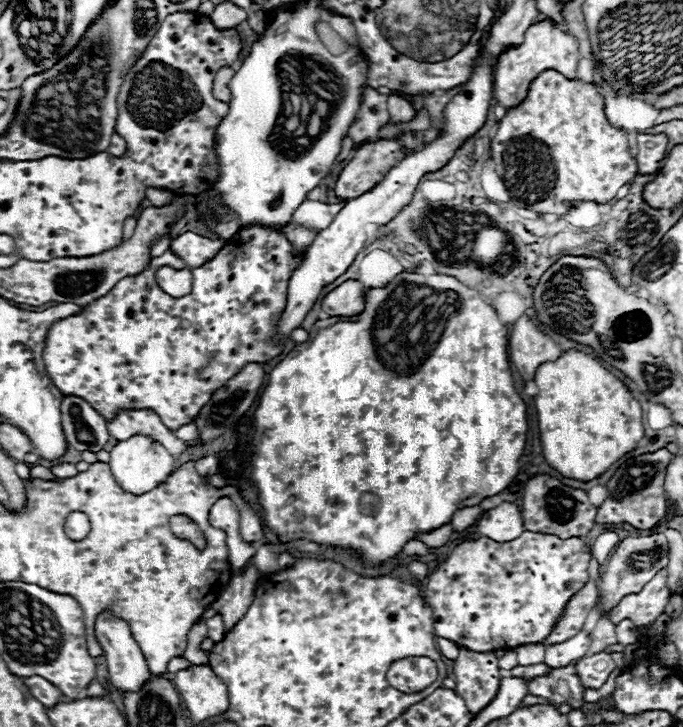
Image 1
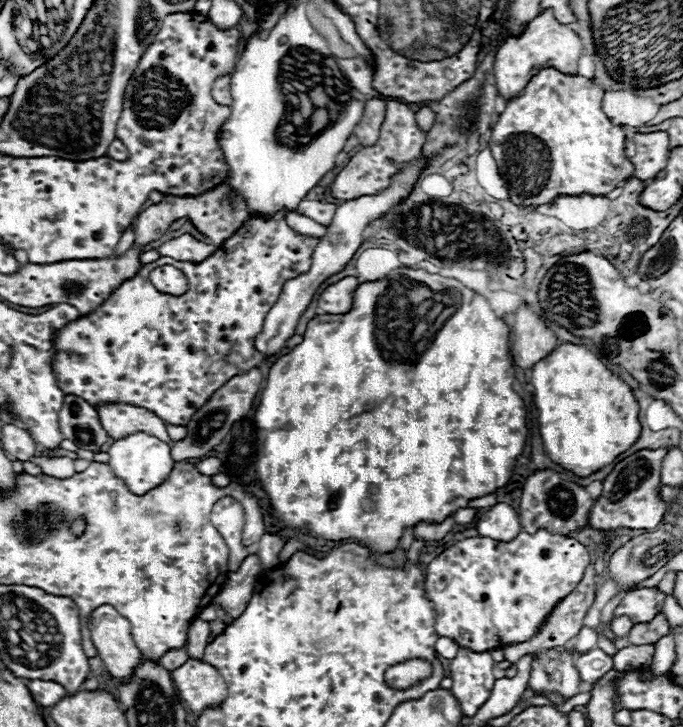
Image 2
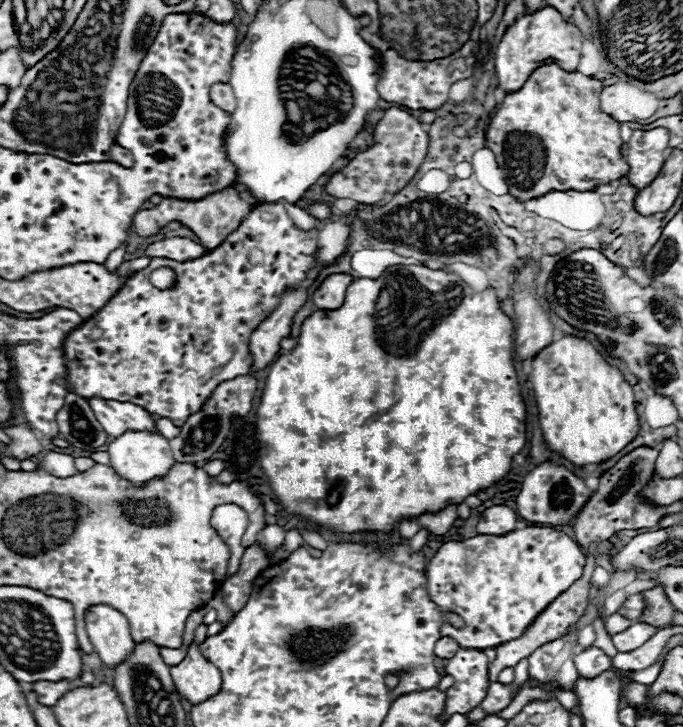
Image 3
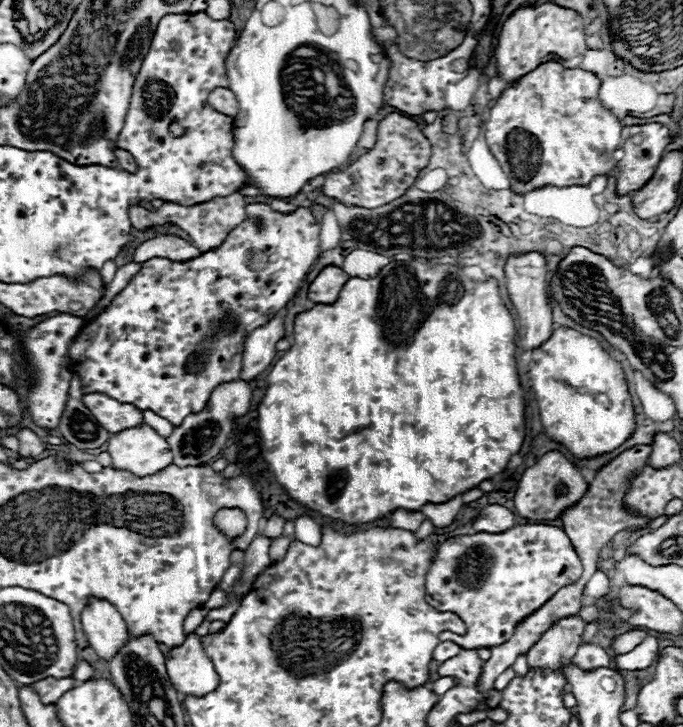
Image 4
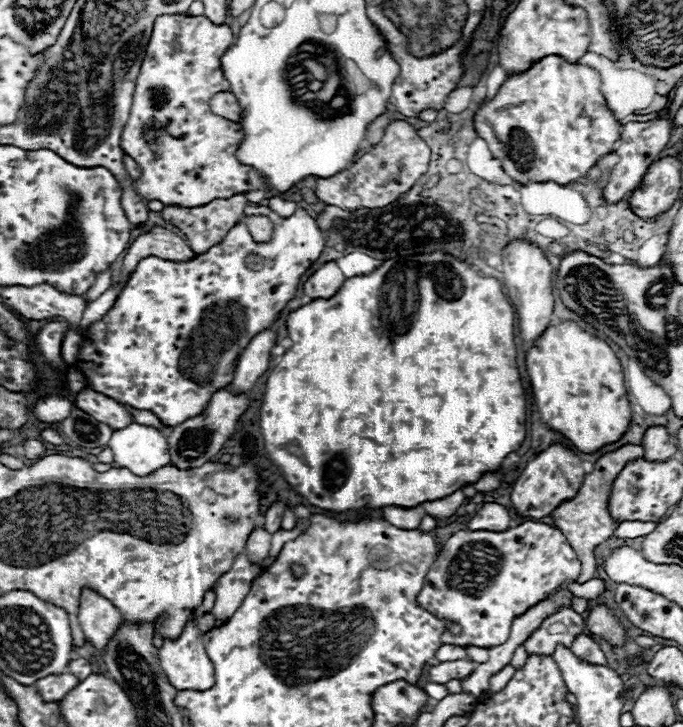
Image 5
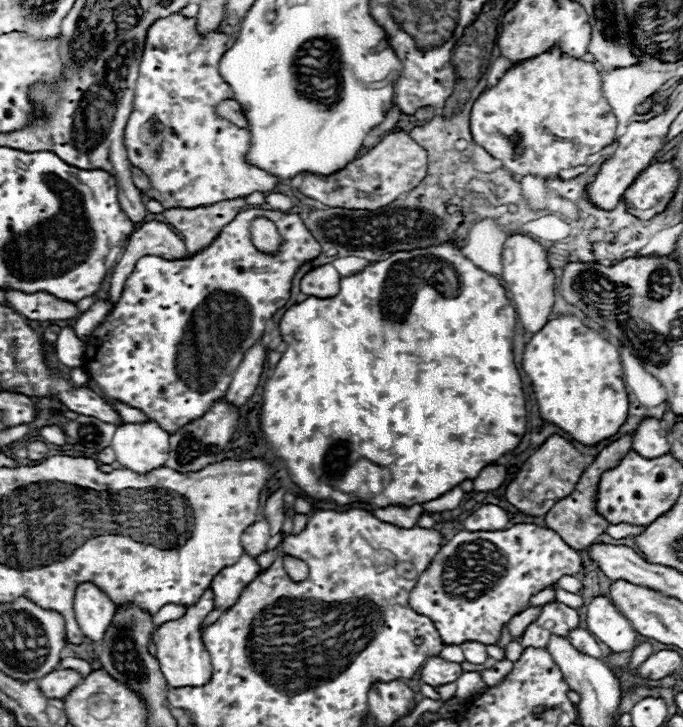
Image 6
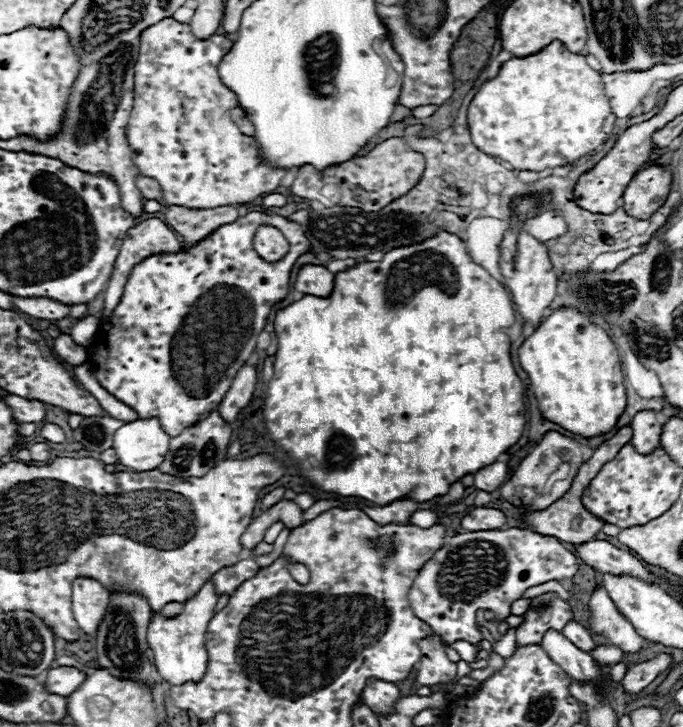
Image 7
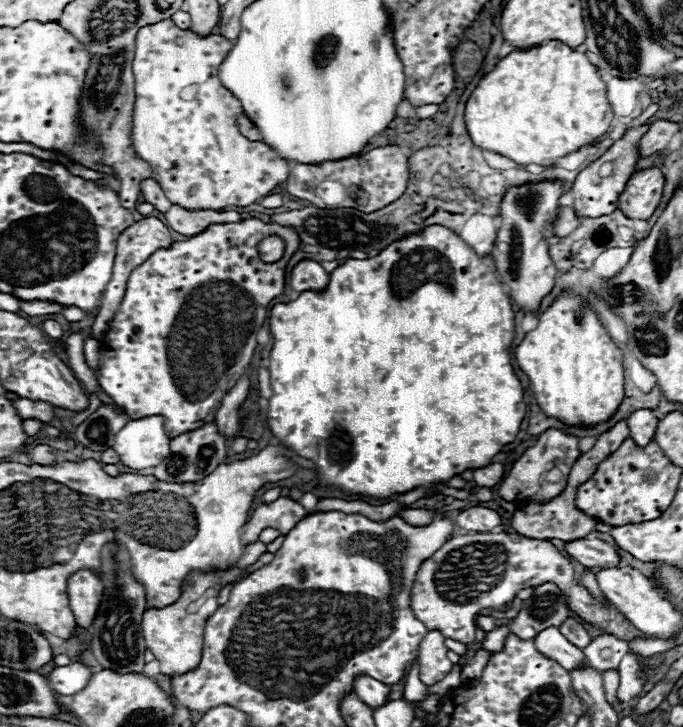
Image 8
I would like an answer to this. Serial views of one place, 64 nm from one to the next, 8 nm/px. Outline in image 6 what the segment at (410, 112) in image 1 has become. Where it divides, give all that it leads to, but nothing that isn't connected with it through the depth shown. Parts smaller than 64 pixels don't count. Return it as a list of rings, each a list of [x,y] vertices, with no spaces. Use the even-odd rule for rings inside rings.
[[[392,132],[380,144],[376,144],[368,154],[348,162],[342,170],[330,176],[318,174],[304,174],[298,192],[304,196],[318,200],[326,206],[338,208],[354,208],[354,210],[378,210],[388,206],[402,194],[416,188],[422,178],[426,176],[428,168],[428,154],[420,148],[406,132]]]

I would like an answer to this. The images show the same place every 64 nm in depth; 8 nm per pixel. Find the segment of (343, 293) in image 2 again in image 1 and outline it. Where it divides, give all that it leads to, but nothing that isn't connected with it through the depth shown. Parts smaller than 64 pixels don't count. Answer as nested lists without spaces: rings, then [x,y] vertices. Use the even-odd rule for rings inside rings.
[[[346,280],[322,298],[322,310],[328,316],[354,316],[364,310],[364,284],[360,280]]]

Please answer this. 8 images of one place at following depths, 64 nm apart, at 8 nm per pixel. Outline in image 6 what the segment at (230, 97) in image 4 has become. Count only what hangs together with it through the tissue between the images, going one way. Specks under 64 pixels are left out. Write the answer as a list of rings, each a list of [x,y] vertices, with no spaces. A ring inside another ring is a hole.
[[[224,100],[220,106],[218,106],[218,114],[226,120],[230,120],[232,124],[236,124],[238,128],[248,128],[248,120],[246,116],[242,114],[242,106],[236,102],[236,100]]]

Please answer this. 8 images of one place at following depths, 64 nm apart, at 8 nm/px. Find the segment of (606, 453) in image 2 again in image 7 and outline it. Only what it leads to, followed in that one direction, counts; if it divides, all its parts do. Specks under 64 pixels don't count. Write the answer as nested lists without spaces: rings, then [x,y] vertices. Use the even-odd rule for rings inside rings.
[[[564,306],[552,310],[552,314],[546,316],[540,322],[540,326],[532,332],[532,336],[528,336],[524,344],[518,348],[518,360],[522,370],[530,378],[530,386],[538,400],[538,408],[542,416],[574,434],[580,434],[584,438],[604,434],[616,426],[618,416],[626,408],[626,390],[622,380],[618,348],[610,340],[610,336],[590,320],[588,314],[576,308]]]

